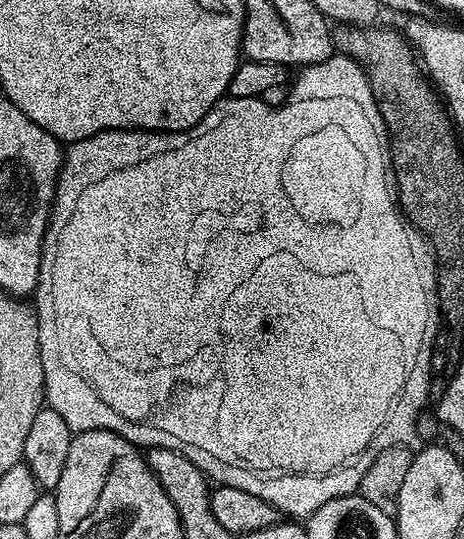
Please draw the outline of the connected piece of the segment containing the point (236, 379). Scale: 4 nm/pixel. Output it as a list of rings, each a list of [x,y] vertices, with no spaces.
[[[331,55],[331,56],[330,56],[330,58],[328,58],[328,60],[327,60],[327,61],[325,61],[325,62],[324,62],[324,63],[316,63],[316,64],[315,64],[315,65],[307,65],[307,66],[305,66],[305,68],[303,68],[303,69],[302,69],[302,70],[301,70],[301,72],[299,72],[299,73],[302,73],[302,74],[300,74],[300,75],[299,75],[299,77],[298,77],[298,82],[296,82],[296,83],[295,83],[295,85],[294,85],[294,86],[292,86],[292,85],[293,85],[293,84],[291,84],[291,85],[290,85],[290,86],[289,86],[289,89],[290,89],[290,88],[291,88],[291,89],[290,89],[290,94],[288,94],[288,95],[287,95],[287,97],[286,97],[286,101],[287,101],[287,105],[269,105],[269,103],[268,103],[268,102],[269,102],[269,100],[266,100],[266,99],[263,99],[263,98],[260,98],[260,97],[249,97],[249,98],[248,98],[248,99],[240,99],[240,98],[239,98],[239,97],[232,97],[232,96],[229,96],[229,95],[227,95],[227,96],[225,96],[225,97],[223,97],[223,98],[222,98],[222,100],[221,100],[221,101],[218,101],[218,102],[217,102],[217,103],[216,103],[216,104],[214,104],[214,105],[213,105],[213,106],[212,106],[212,108],[210,108],[210,110],[209,110],[209,111],[208,111],[208,115],[204,115],[204,119],[200,119],[200,123],[196,123],[196,124],[195,124],[195,125],[193,125],[193,126],[192,126],[192,127],[191,127],[191,129],[190,129],[190,130],[189,130],[189,131],[188,131],[188,132],[185,132],[185,133],[156,133],[156,132],[153,132],[153,131],[131,131],[131,130],[128,130],[128,129],[106,129],[106,130],[105,130],[105,131],[103,131],[103,132],[102,132],[102,133],[97,133],[97,134],[96,134],[96,135],[92,135],[92,136],[91,136],[91,137],[89,137],[89,138],[88,138],[88,139],[84,139],[84,140],[83,140],[83,141],[75,141],[75,142],[73,142],[73,144],[71,144],[71,145],[70,145],[70,146],[69,146],[69,148],[67,148],[67,149],[66,149],[66,150],[65,150],[65,153],[64,153],[64,160],[63,160],[63,162],[62,162],[62,172],[61,172],[61,173],[59,173],[59,174],[58,174],[58,190],[57,190],[57,191],[56,191],[56,192],[55,192],[55,193],[54,193],[54,204],[55,204],[55,206],[57,206],[57,208],[55,208],[55,209],[54,209],[54,210],[53,210],[53,212],[51,212],[51,215],[50,215],[50,226],[48,226],[48,228],[47,228],[47,229],[46,229],[46,238],[45,238],[45,239],[44,239],[44,243],[43,243],[43,244],[42,244],[42,258],[41,258],[41,259],[40,259],[40,279],[39,279],[39,280],[38,280],[38,283],[39,283],[39,286],[40,286],[40,289],[41,289],[41,292],[43,292],[43,291],[44,291],[44,292],[46,292],[46,301],[42,301],[42,302],[40,302],[40,303],[39,303],[39,302],[37,302],[37,305],[36,305],[36,308],[37,308],[37,311],[38,311],[38,326],[39,326],[39,327],[40,327],[40,359],[41,359],[41,360],[42,360],[42,362],[43,362],[43,363],[44,363],[44,387],[45,387],[45,388],[46,388],[46,400],[45,400],[45,404],[46,404],[46,405],[47,405],[47,406],[49,406],[49,408],[51,408],[51,409],[54,409],[54,410],[55,410],[55,411],[56,411],[56,415],[60,415],[60,416],[61,416],[61,417],[62,417],[62,418],[63,418],[63,419],[64,419],[64,423],[68,423],[68,427],[69,427],[69,428],[70,428],[70,430],[71,430],[71,431],[73,431],[73,432],[74,432],[74,433],[83,433],[83,432],[84,432],[84,431],[92,431],[92,430],[93,430],[93,429],[107,429],[107,430],[108,430],[108,431],[112,431],[112,432],[113,432],[113,433],[118,433],[118,434],[120,434],[120,436],[122,436],[122,437],[123,437],[123,438],[124,438],[124,439],[128,439],[128,440],[129,440],[129,441],[132,441],[132,442],[134,442],[134,444],[135,444],[135,445],[137,445],[137,446],[139,446],[139,447],[153,447],[153,448],[156,448],[156,449],[171,449],[171,450],[172,450],[172,451],[176,451],[176,452],[177,452],[177,453],[179,453],[179,454],[180,454],[180,455],[184,455],[184,456],[185,456],[185,457],[186,457],[186,458],[188,458],[188,459],[189,459],[189,460],[190,460],[190,461],[191,461],[191,462],[192,462],[192,463],[196,463],[196,467],[197,467],[197,468],[198,468],[198,470],[200,470],[200,471],[201,471],[201,473],[205,473],[205,474],[206,474],[206,476],[207,476],[207,478],[209,478],[209,480],[210,480],[210,481],[211,481],[211,482],[214,482],[214,483],[217,483],[217,484],[218,484],[218,485],[227,485],[227,486],[228,486],[228,487],[241,487],[241,486],[242,486],[242,481],[248,481],[248,477],[250,477],[250,475],[248,475],[248,473],[252,473],[252,471],[254,471],[254,469],[255,469],[255,468],[257,468],[257,469],[263,469],[263,468],[266,468],[266,469],[274,469],[274,470],[277,470],[277,471],[286,471],[286,472],[290,472],[290,473],[294,473],[294,472],[301,472],[301,471],[303,471],[303,470],[320,470],[320,469],[328,469],[328,467],[332,467],[332,466],[330,466],[330,461],[324,461],[324,459],[322,459],[322,453],[320,453],[320,449],[322,449],[322,441],[324,441],[324,431],[330,431],[330,425],[338,425],[338,419],[340,419],[340,415],[344,415],[344,419],[346,419],[346,415],[352,415],[352,417],[354,417],[354,415],[356,415],[356,409],[360,409],[360,413],[358,413],[358,415],[370,415],[370,411],[368,411],[368,409],[370,409],[370,407],[368,407],[368,401],[387,401],[387,399],[390,399],[390,404],[391,404],[391,403],[394,403],[394,398],[395,398],[395,393],[398,393],[398,389],[399,389],[399,386],[400,386],[400,385],[402,385],[402,381],[403,381],[403,379],[404,379],[404,378],[406,378],[406,371],[407,371],[407,368],[408,368],[408,365],[409,365],[409,363],[410,363],[410,362],[411,362],[411,359],[412,359],[412,355],[413,355],[413,354],[414,354],[414,353],[415,353],[415,351],[417,351],[417,350],[418,350],[418,337],[422,337],[422,325],[426,325],[426,297],[422,297],[422,285],[418,285],[418,273],[414,273],[414,257],[410,257],[410,241],[406,241],[406,231],[407,231],[407,224],[408,224],[408,222],[407,222],[407,220],[406,220],[406,218],[405,218],[405,217],[403,217],[403,215],[402,215],[402,211],[401,211],[401,208],[400,208],[400,206],[399,206],[399,203],[398,203],[398,191],[397,191],[397,188],[396,188],[396,186],[395,186],[395,184],[394,184],[394,168],[393,168],[393,167],[391,167],[391,166],[390,166],[390,138],[389,138],[389,137],[387,137],[387,136],[386,136],[386,125],[385,125],[385,124],[384,124],[384,123],[383,123],[383,122],[382,122],[382,116],[381,116],[381,115],[380,115],[380,111],[379,111],[379,110],[378,110],[378,108],[377,108],[377,107],[376,107],[376,103],[375,103],[375,102],[374,102],[374,96],[373,96],[373,95],[372,95],[372,91],[371,91],[371,90],[370,90],[370,80],[369,80],[369,79],[367,79],[367,78],[366,78],[366,73],[365,73],[365,71],[364,71],[364,70],[363,70],[363,69],[362,69],[362,66],[361,66],[361,65],[359,65],[359,64],[358,64],[358,62],[357,62],[357,61],[355,61],[355,60],[354,60],[354,58],[352,58],[352,57],[348,57],[348,56],[345,56],[345,55]]]

